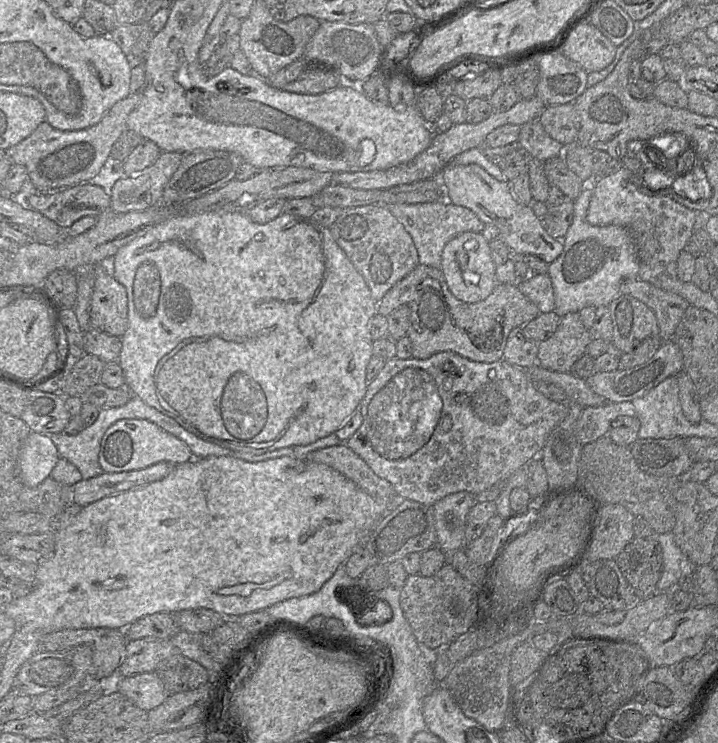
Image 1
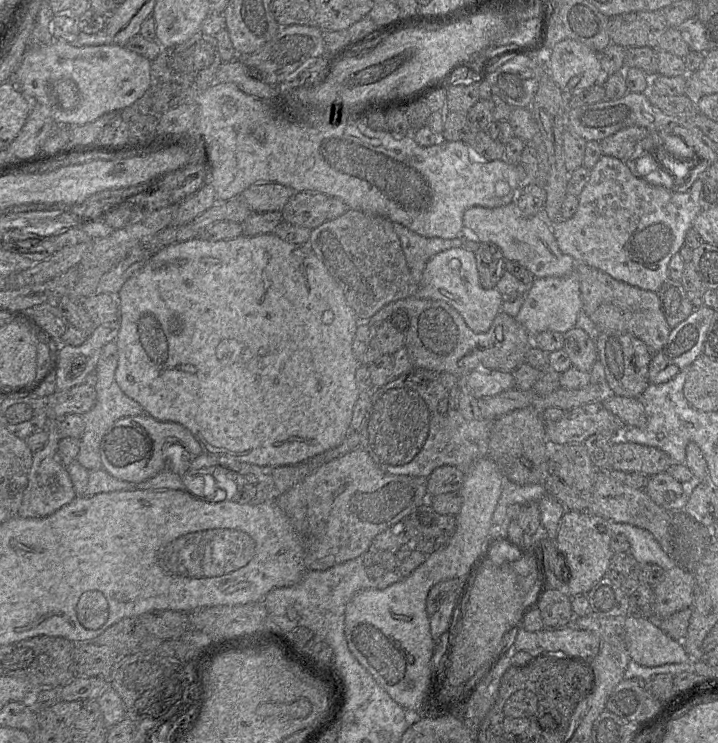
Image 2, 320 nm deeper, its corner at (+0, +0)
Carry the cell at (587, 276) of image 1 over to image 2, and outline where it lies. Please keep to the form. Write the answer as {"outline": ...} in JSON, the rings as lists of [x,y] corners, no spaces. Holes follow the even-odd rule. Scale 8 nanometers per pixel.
{"outline":[[[574,269],[571,274],[563,277],[536,278],[525,294],[524,303],[515,318],[532,337],[544,331],[564,334],[575,327],[581,310],[580,285]]]}

